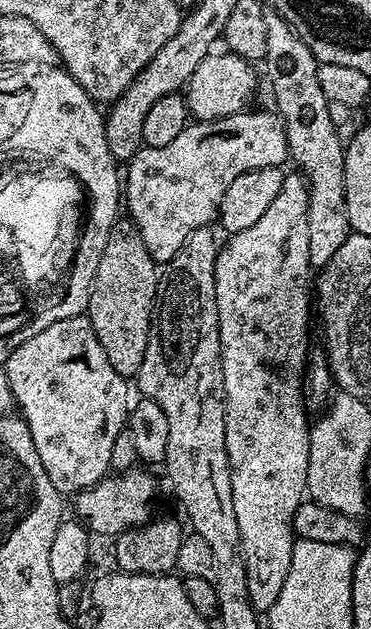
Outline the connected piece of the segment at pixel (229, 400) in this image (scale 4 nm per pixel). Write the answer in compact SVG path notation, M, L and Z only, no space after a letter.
M287 174L284 185L280 185L280 193L276 193L276 201L268 205L260 221L248 229L233 232L227 238L230 240L219 246L214 270L218 336L226 390L226 452L232 481L232 510L236 512L236 525L240 528L248 597L259 613L269 612L280 595L284 577L288 577L288 565L292 565L292 549L296 542L294 514L304 501L308 481L311 424L306 423L304 376L308 371L306 342L310 339L310 311L312 315L312 268L308 257L309 192L305 175Z

